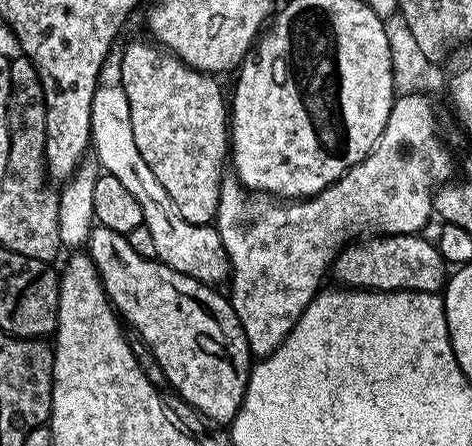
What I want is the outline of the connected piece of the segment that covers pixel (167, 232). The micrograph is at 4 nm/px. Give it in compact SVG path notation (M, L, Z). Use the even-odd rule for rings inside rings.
M99 85L92 100L90 141L97 165L105 173L116 176L116 180L120 180L120 184L124 184L124 188L128 188L128 192L132 192L133 198L139 202L140 212L144 212L142 225L148 228L148 232L152 232L152 245L156 248L157 261L184 276L192 276L203 284L225 283L232 271L228 252L224 252L224 240L220 240L213 225L201 226L184 220L176 204L172 204L172 196L164 192L164 184L156 180L144 156L140 156L140 148L136 148L136 136L132 136L128 96L122 91L121 85Z

